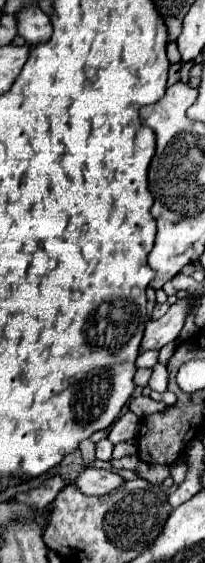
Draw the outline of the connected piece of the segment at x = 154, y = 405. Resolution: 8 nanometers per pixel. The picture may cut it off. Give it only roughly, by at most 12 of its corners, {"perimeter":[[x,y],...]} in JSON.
{"perimeter":[[136,396],[129,404],[139,418],[164,412],[168,406],[150,396]]}

